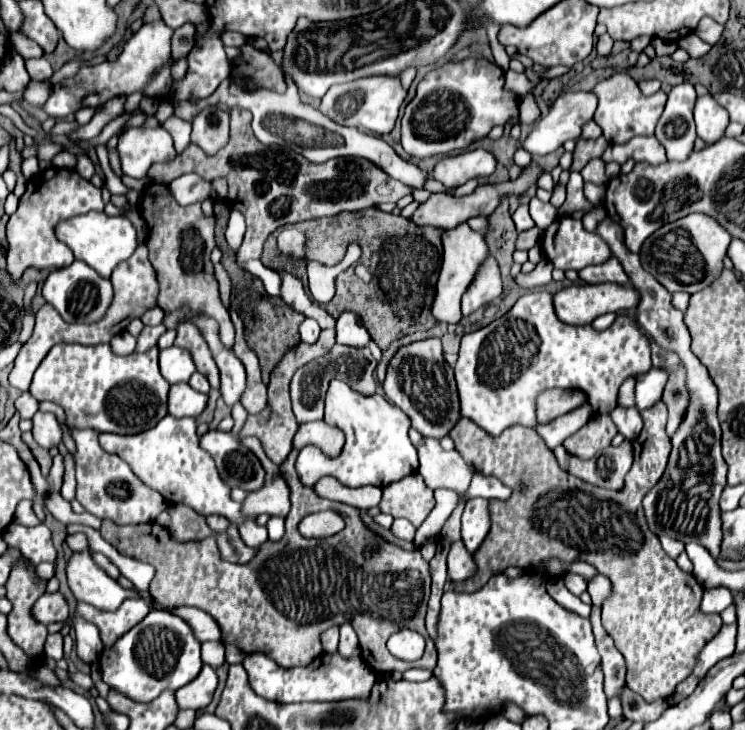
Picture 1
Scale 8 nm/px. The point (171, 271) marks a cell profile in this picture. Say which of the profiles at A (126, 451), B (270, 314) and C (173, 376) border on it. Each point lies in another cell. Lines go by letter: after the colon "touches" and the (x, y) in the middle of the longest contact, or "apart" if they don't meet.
A: apart
B: touches (214, 230)
C: apart

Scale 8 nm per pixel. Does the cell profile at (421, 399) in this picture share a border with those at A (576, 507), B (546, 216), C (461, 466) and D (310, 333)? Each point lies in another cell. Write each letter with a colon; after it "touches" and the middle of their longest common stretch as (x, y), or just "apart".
A: touches (453, 426)
B: apart
C: touches (424, 434)
D: apart

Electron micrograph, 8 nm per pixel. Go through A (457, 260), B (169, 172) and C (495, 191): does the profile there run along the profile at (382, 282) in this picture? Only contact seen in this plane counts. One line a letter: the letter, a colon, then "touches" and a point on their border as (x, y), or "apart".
A: touches (437, 278)
B: touches (335, 214)
C: touches (424, 225)

